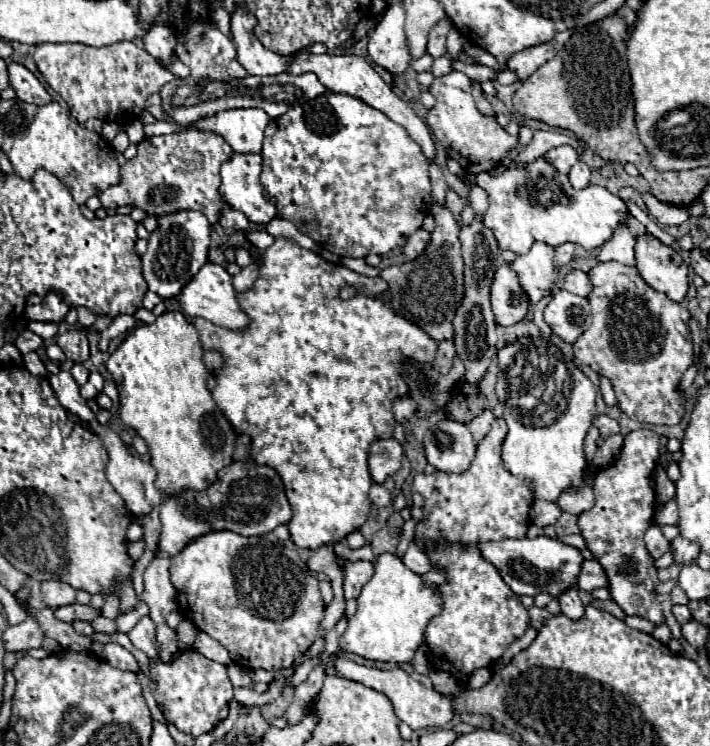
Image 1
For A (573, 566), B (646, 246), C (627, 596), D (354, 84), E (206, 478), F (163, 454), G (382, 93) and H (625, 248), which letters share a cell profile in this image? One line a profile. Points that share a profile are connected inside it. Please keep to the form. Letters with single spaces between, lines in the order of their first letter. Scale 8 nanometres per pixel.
A
B
C
D G
E F
H

